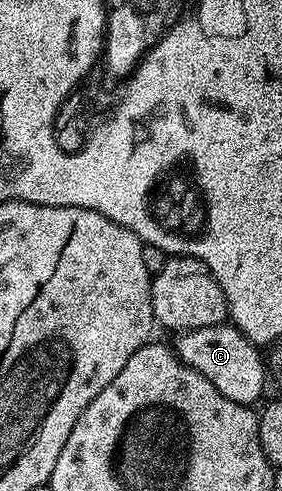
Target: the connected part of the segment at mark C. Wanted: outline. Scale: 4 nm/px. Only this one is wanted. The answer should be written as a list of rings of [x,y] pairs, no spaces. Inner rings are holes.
[[[223,322],[213,327],[181,331],[177,339],[180,340],[174,343],[174,350],[180,360],[202,377],[206,377],[206,381],[210,381],[214,389],[222,393],[222,397],[230,397],[230,401],[249,405],[261,402],[264,379],[266,383],[266,359],[261,348],[249,341],[237,327]]]

